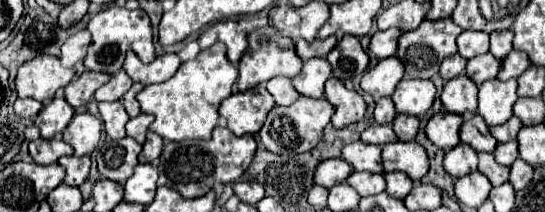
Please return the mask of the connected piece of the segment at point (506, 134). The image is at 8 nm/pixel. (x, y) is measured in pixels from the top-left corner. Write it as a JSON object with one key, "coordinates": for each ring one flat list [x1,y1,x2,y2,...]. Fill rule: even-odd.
{"coordinates":[[512,117,512,119,506,121,504,125,490,127,490,133,496,137,498,143,504,143,504,141,512,141,512,139,516,139,518,129,522,129,522,121,520,121,518,117]]}

